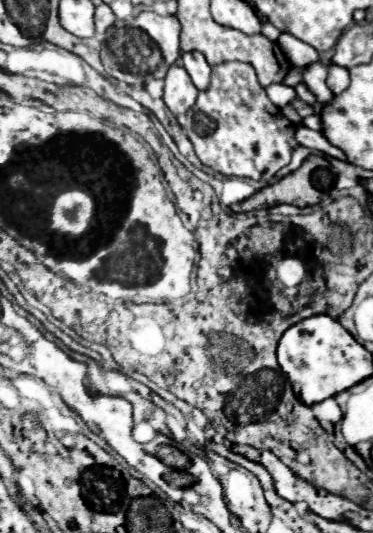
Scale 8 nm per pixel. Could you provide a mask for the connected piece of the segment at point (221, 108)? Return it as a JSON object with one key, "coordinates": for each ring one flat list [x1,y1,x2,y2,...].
{"coordinates":[[224,62,214,66,210,88,198,94,192,110,194,124,182,124,182,130,190,138,200,162,214,172,270,182,276,172,290,162,296,146,296,128,282,116,280,108,268,100,252,66,244,62]]}

